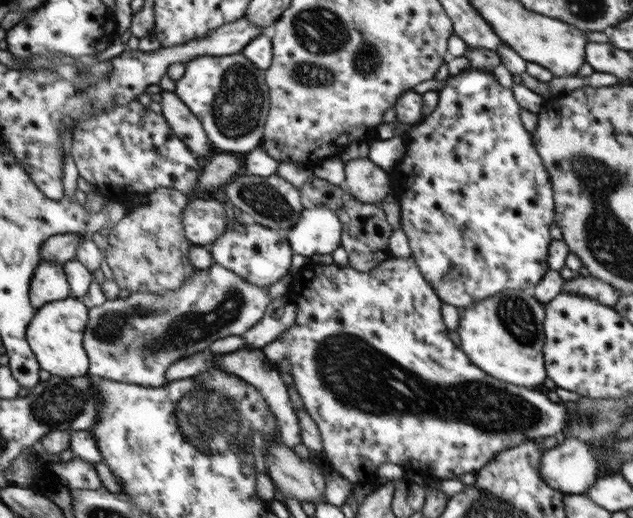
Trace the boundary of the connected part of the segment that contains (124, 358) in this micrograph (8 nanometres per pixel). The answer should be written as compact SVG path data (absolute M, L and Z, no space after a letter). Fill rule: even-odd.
M214 264L207 267L207 270L201 270L185 281L179 290L175 292L163 292L163 294L140 293L136 292L125 299L106 300L100 307L91 309L91 329L87 329L87 353L91 353L91 377L105 378L118 382L127 382L135 385L151 386L152 388L161 387L167 383L168 368L176 361L182 360L184 357L191 356L202 352L204 349L219 340L228 336L243 336L251 327L254 327L265 314L265 310L270 305L271 299L268 296L267 288L259 288L259 285L253 285L237 274L226 269L226 266Z

